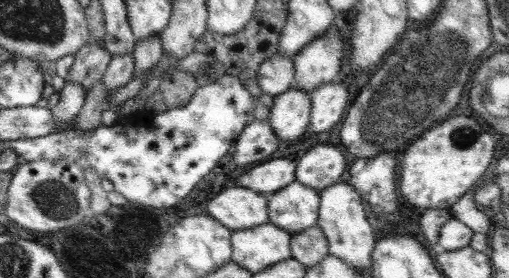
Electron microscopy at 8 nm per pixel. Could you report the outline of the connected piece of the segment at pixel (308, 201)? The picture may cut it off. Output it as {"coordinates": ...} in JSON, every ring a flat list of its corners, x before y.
{"coordinates":[[298,181,276,193,266,193,268,223,291,235,317,225,320,196,316,188,308,188]]}

